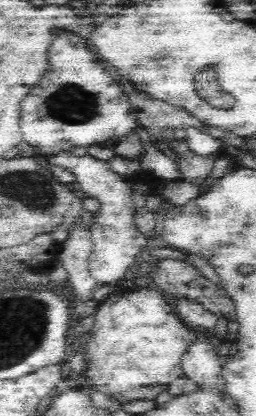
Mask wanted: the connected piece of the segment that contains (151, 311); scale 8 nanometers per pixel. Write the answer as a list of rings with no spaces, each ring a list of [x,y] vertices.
[[[149,287],[147,289],[133,289],[131,293],[121,293],[121,295],[110,295],[105,298],[104,301],[99,303],[94,320],[94,326],[91,329],[90,340],[87,341],[87,359],[89,364],[88,379],[101,393],[121,393],[121,391],[129,391],[129,389],[135,389],[135,387],[141,387],[141,385],[153,385],[155,383],[167,383],[170,384],[184,375],[182,370],[182,355],[184,350],[187,349],[187,345],[192,341],[193,330],[185,329],[183,327],[183,320],[176,315],[173,307],[169,307],[169,303],[163,299],[162,291],[155,287]]]

